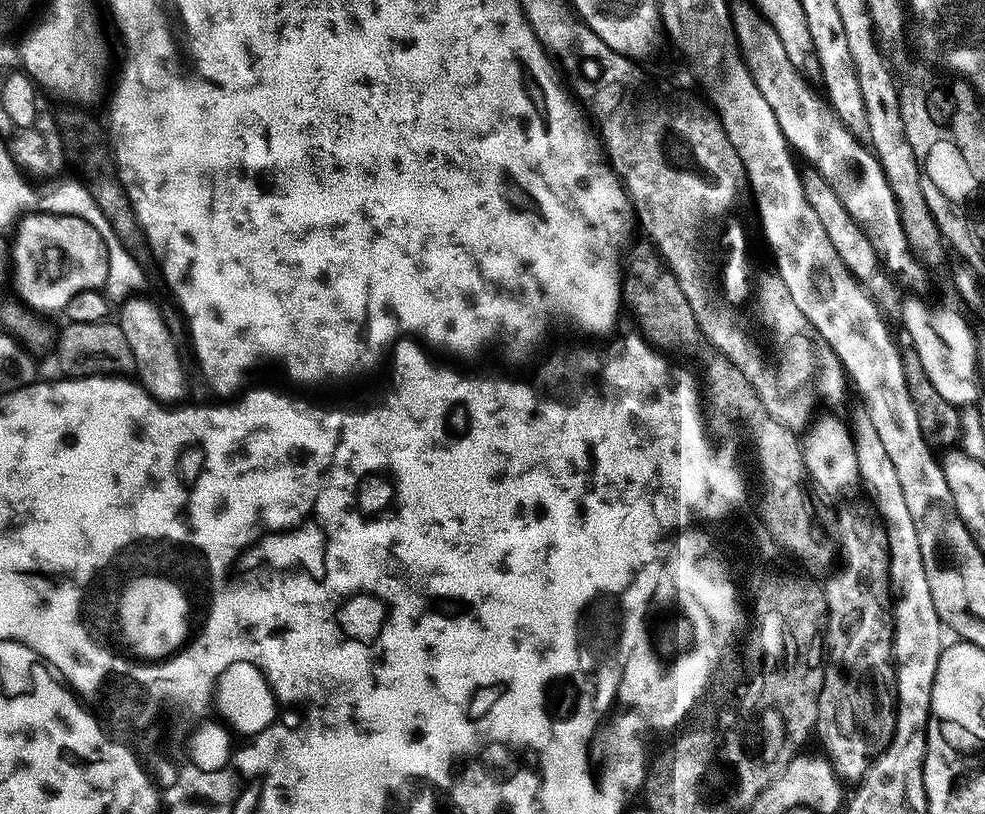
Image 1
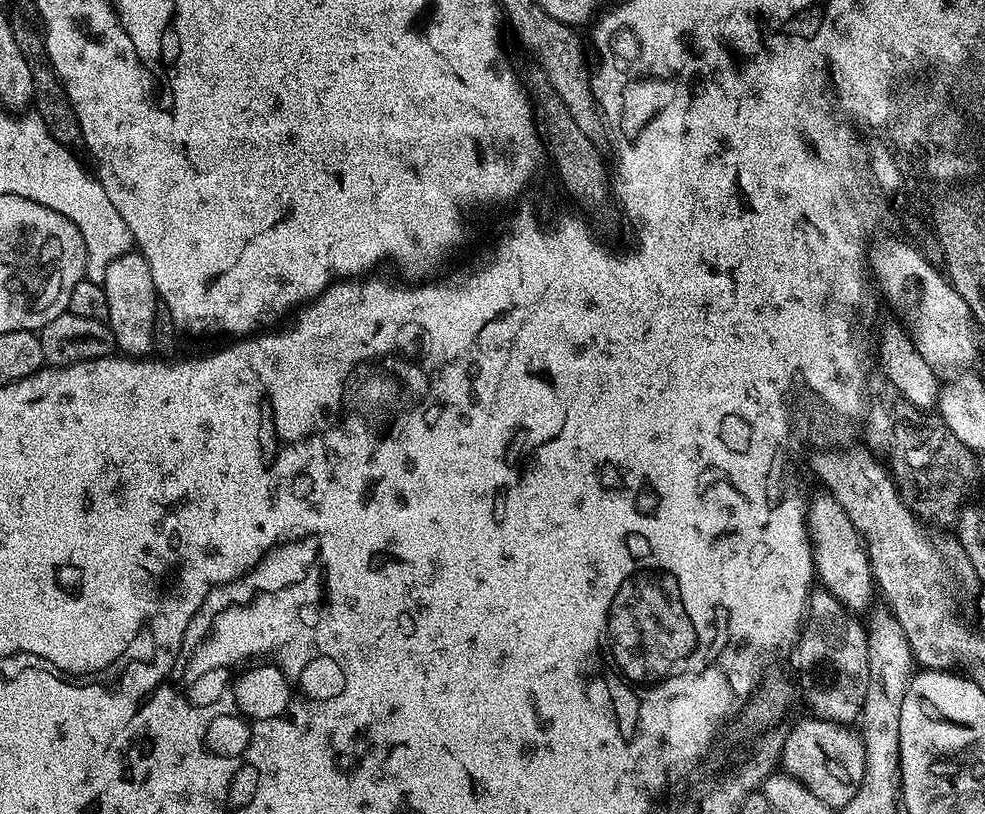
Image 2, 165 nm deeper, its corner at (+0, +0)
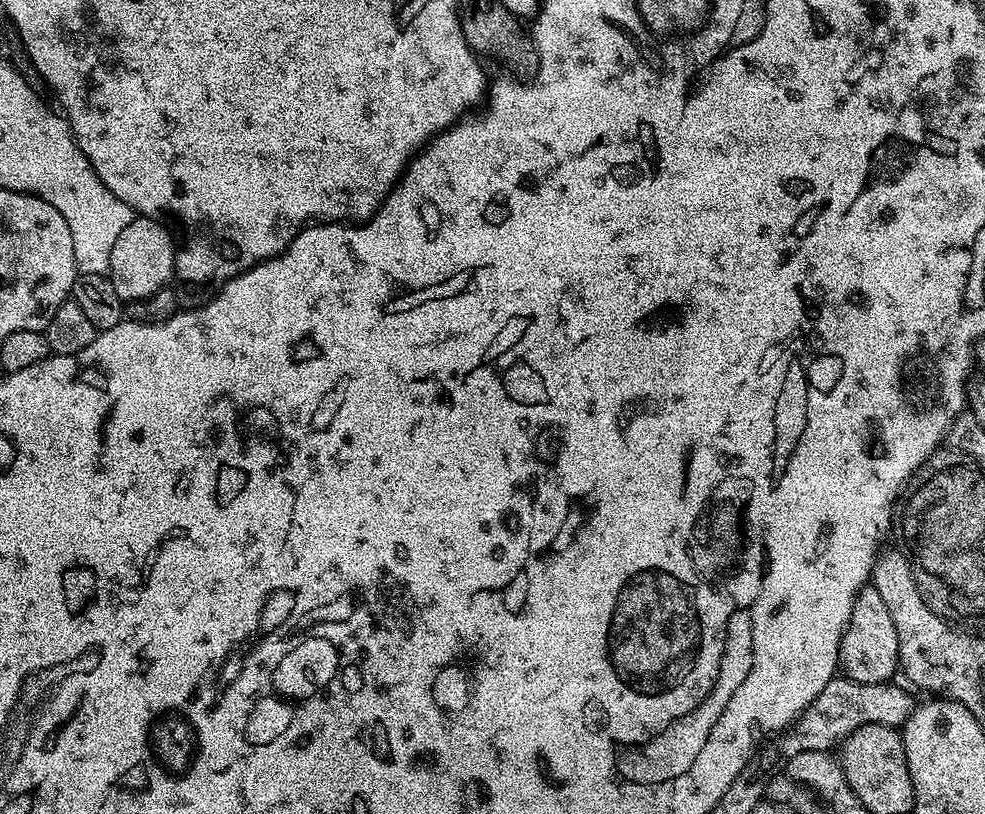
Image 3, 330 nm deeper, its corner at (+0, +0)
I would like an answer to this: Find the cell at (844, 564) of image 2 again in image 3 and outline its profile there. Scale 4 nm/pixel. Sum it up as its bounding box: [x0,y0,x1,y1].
[840,586,900,684]

